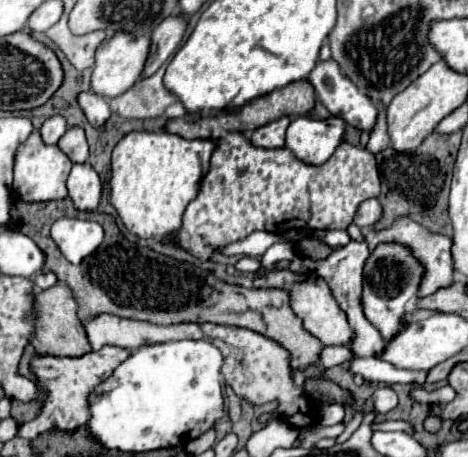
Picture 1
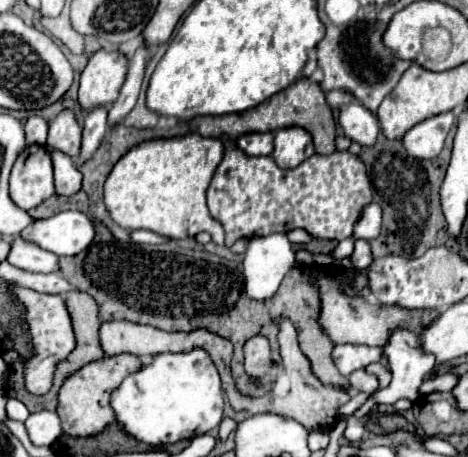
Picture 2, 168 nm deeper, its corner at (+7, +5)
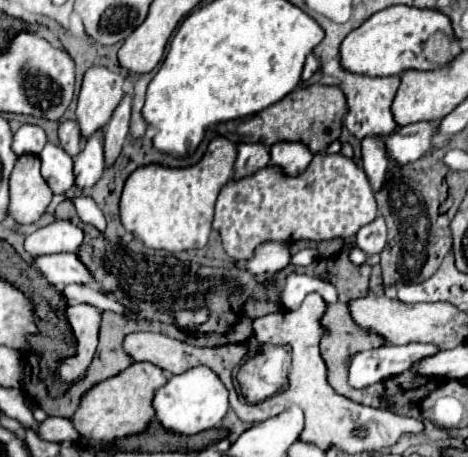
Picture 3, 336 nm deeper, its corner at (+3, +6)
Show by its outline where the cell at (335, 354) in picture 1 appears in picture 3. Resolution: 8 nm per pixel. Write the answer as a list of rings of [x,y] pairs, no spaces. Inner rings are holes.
[[[384,345],[378,349],[362,351],[350,361],[350,385],[356,389],[370,387],[388,377],[400,375],[410,369],[416,361],[436,355],[440,349],[436,345]]]

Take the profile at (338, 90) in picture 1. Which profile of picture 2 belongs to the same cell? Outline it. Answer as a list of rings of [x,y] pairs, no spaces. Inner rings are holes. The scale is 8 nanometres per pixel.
[[[348,94],[348,96],[350,96],[350,100],[340,106],[338,122],[350,140],[354,140],[362,146],[372,146],[380,132],[376,114],[372,114],[370,110],[364,110],[364,106],[360,106],[360,102],[356,102],[352,98],[352,94]]]

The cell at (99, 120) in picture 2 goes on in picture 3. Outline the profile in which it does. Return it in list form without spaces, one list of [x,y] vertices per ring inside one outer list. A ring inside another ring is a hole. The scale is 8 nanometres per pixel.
[[[96,131],[74,159],[74,177],[80,191],[96,185],[104,173],[104,149],[102,149],[102,131]]]

